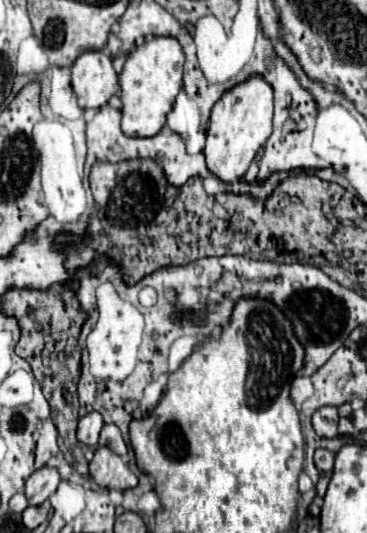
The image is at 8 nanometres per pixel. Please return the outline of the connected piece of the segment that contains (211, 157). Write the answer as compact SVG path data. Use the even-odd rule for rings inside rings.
M254 74L244 82L230 88L212 108L208 138L204 146L206 166L212 174L222 178L224 182L234 182L242 178L254 160L256 152L268 140L272 132L272 116L274 116L274 92L272 86L260 76Z

